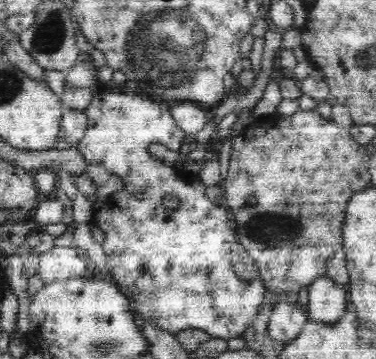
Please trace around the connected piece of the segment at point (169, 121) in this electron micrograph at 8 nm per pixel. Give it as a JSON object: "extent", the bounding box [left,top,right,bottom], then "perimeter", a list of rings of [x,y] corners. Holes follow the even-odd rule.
{"extent":[76,88,266,341],"perimeter":[[[97,88],[94,92],[90,107],[86,108],[86,110],[89,115],[88,126],[86,132],[84,132],[84,135],[80,138],[80,142],[76,144],[76,149],[85,156],[85,160],[88,164],[102,164],[112,175],[119,176],[124,183],[123,188],[110,194],[108,200],[98,209],[97,213],[93,214],[92,223],[98,227],[98,230],[103,230],[105,233],[105,240],[101,246],[105,252],[107,266],[111,272],[109,280],[128,295],[133,311],[136,312],[136,319],[140,324],[144,322],[152,324],[153,322],[157,324],[159,328],[165,329],[166,332],[174,335],[186,329],[200,329],[211,334],[211,338],[222,338],[228,341],[230,338],[238,338],[244,334],[246,328],[254,322],[253,318],[256,316],[256,312],[266,303],[266,294],[263,282],[259,278],[250,281],[242,280],[230,263],[230,246],[232,246],[234,240],[236,240],[236,238],[234,238],[234,218],[230,218],[230,210],[224,210],[220,204],[216,205],[206,198],[204,190],[206,190],[207,186],[198,178],[196,170],[190,168],[181,173],[170,164],[165,165],[162,160],[155,158],[155,156],[152,156],[150,151],[148,151],[150,144],[164,144],[164,146],[167,146],[170,150],[178,152],[184,140],[185,132],[172,118],[171,104],[170,106],[166,106],[166,104],[150,101],[146,96],[140,96],[135,93],[133,89],[127,93],[120,93],[105,92]],[[173,194],[178,197],[180,204],[175,211],[170,212],[162,202],[164,202],[164,198],[170,198],[170,195]],[[114,208],[116,208],[116,228],[112,228],[112,222],[114,222],[112,210],[114,210]]]}

